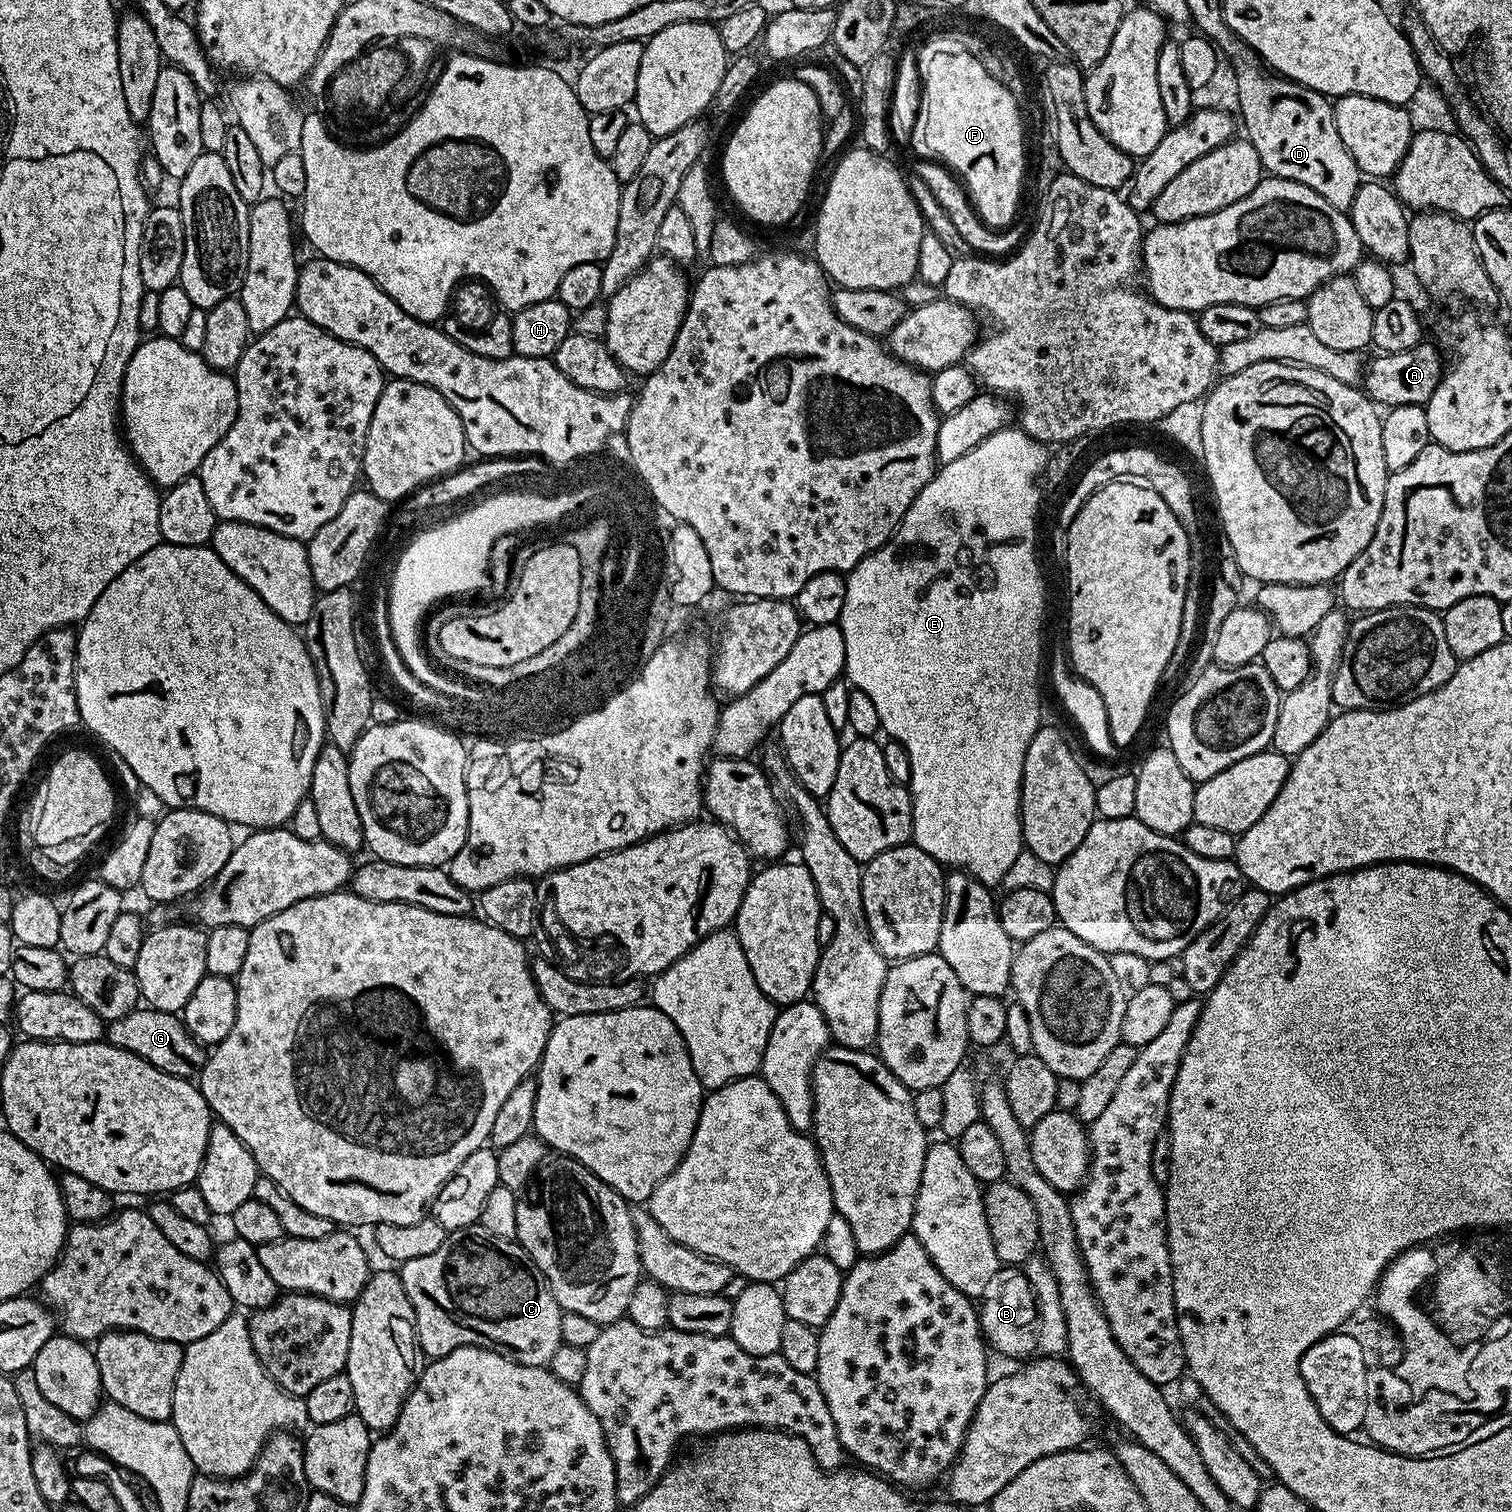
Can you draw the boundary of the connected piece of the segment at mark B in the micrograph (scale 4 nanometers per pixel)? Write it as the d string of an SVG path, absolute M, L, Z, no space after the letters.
M1002 1266L995 1272L980 1297L978 1315L980 1331L991 1349L993 1347L1008 1358L1022 1358L1021 1360L1031 1357L1037 1351L1036 1298L1029 1280L1019 1267Z

